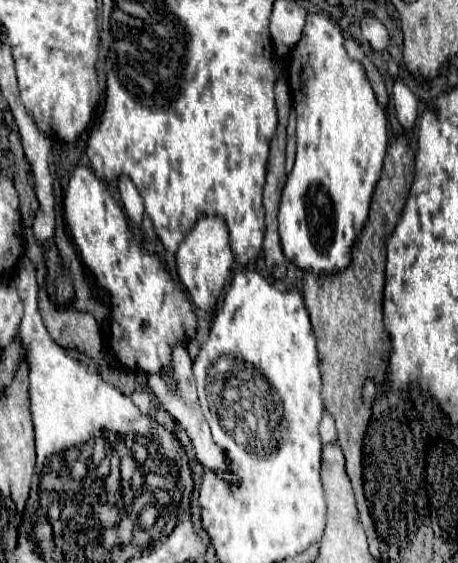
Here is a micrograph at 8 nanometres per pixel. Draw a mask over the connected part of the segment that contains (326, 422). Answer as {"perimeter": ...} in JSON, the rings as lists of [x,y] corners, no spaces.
{"perimeter":[[[324,410],[322,422],[320,422],[320,438],[322,438],[322,444],[328,444],[328,442],[336,442],[338,440],[334,418],[328,414],[328,410]]]}

